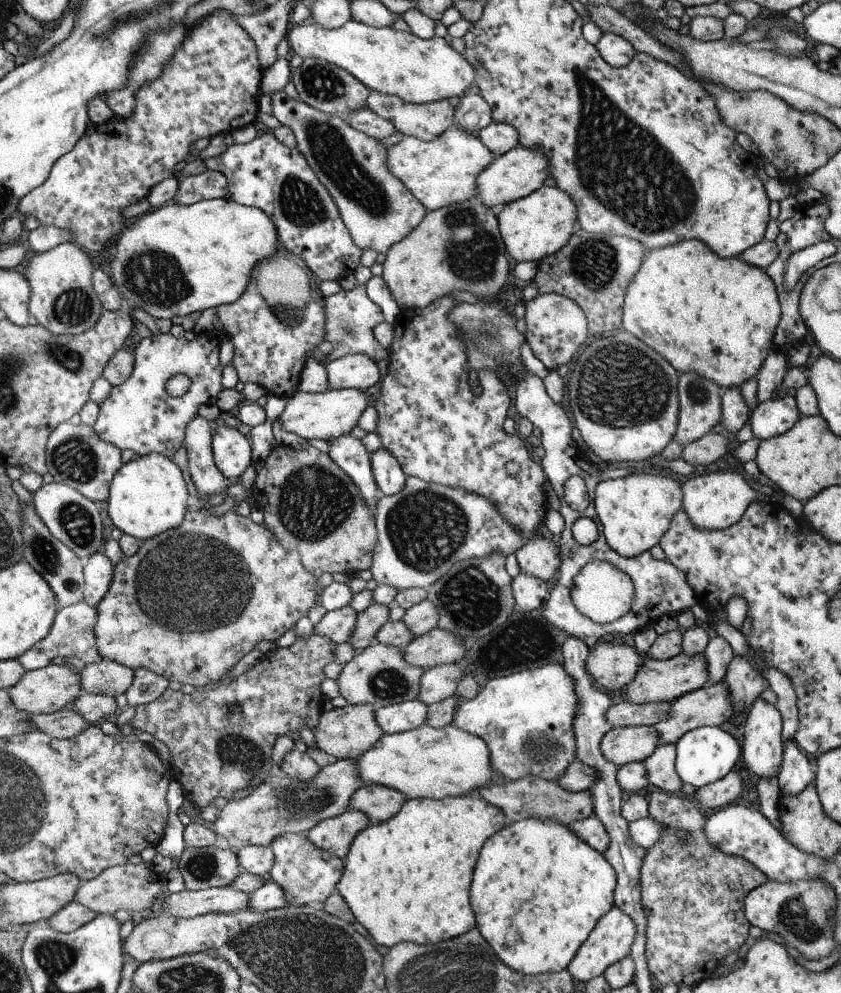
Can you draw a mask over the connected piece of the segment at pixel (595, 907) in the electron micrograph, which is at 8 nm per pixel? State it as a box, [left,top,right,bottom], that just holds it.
[470,818,615,976]

